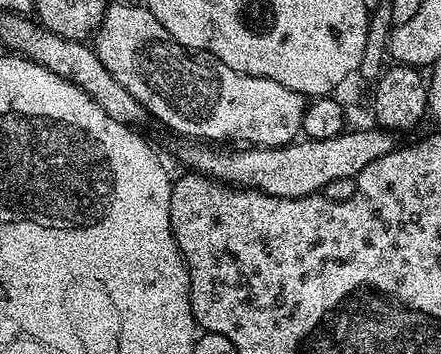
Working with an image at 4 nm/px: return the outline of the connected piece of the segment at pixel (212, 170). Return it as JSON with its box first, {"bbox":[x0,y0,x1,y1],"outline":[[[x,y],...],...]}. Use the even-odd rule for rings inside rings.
{"bbox":[179,127,397,198],"outline":[[[378,127],[363,128],[360,132],[344,130],[337,138],[324,140],[300,139],[281,148],[240,147],[240,152],[214,152],[214,147],[203,142],[187,142],[179,152],[179,160],[200,176],[210,176],[221,184],[241,188],[255,188],[258,192],[273,194],[277,198],[301,198],[322,193],[329,182],[337,178],[358,177],[369,162],[389,154],[397,147],[392,133]]]}

